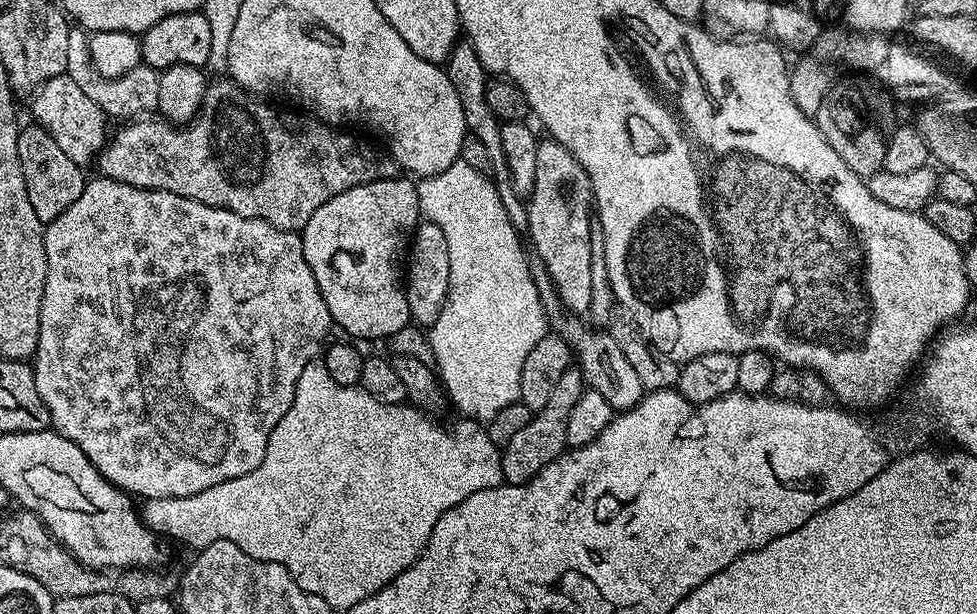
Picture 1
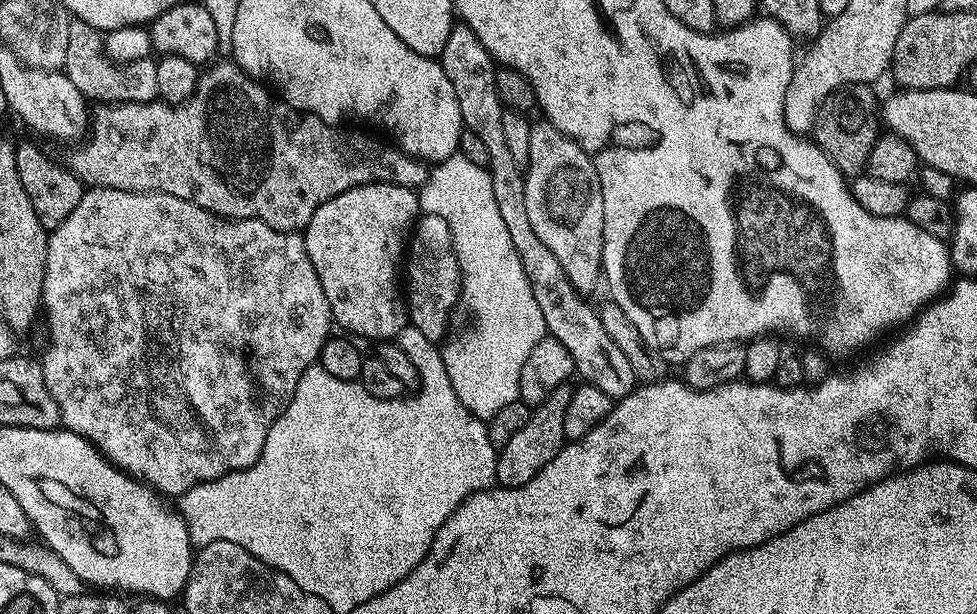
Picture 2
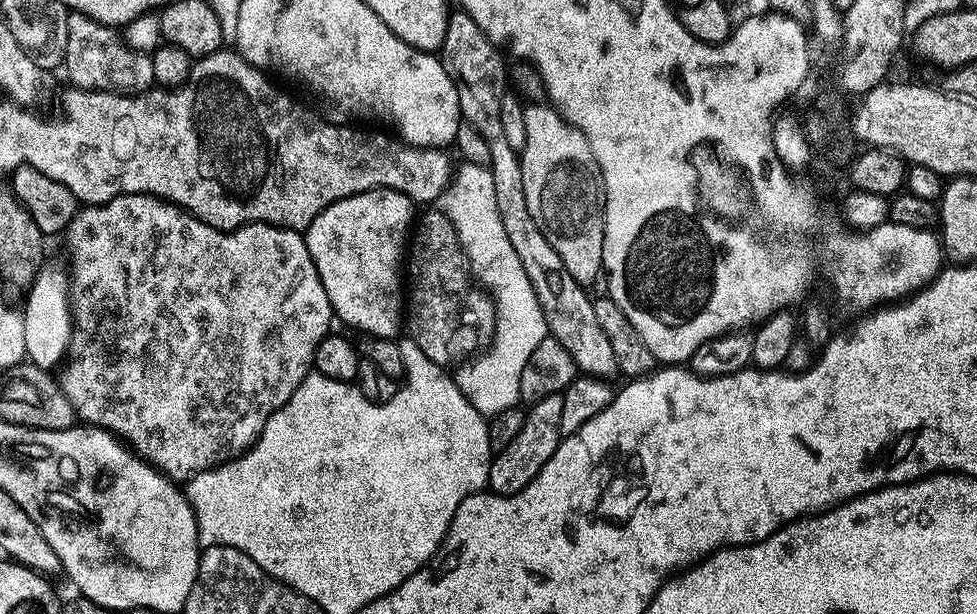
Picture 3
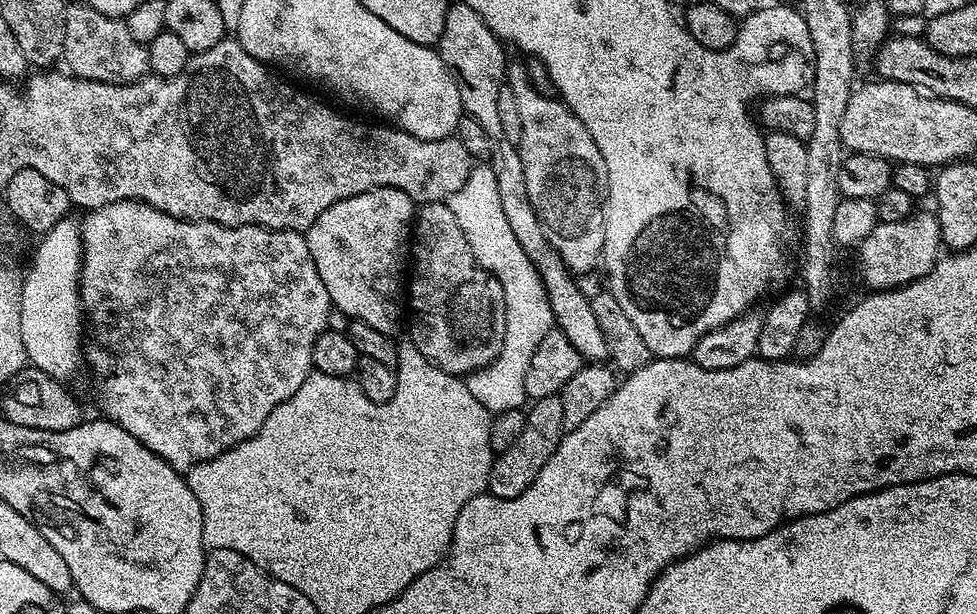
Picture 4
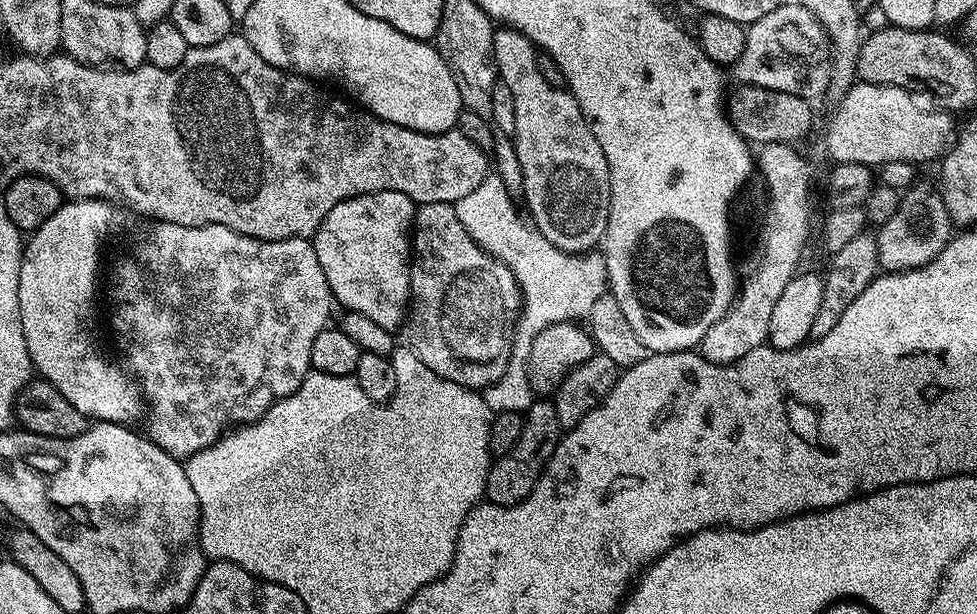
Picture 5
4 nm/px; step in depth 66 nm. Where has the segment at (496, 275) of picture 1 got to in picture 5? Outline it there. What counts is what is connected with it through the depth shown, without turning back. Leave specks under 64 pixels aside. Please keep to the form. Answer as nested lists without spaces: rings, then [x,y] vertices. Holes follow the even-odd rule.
[[[489,174],[466,198],[457,200],[454,207],[458,222],[474,238],[474,242],[488,255],[501,260],[514,274],[520,287],[521,305],[512,334],[512,357],[508,368],[482,395],[493,413],[516,411],[525,413],[534,403],[534,393],[528,381],[528,355],[530,346],[546,326],[554,322],[583,321],[590,314],[590,306],[604,292],[609,291],[608,271],[603,251],[563,252],[558,250],[516,209],[517,201],[506,190],[502,178]]]

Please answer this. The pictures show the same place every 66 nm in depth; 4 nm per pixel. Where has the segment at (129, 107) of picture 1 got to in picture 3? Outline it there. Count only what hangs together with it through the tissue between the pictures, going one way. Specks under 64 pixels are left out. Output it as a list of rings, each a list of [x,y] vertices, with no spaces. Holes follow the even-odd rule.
[[[69,11],[66,22],[66,54],[62,72],[68,75],[72,88],[82,88],[85,92],[118,92],[122,96],[139,96],[156,84],[154,62],[151,55],[132,49],[125,43],[123,35],[115,27],[98,22],[81,12]]]

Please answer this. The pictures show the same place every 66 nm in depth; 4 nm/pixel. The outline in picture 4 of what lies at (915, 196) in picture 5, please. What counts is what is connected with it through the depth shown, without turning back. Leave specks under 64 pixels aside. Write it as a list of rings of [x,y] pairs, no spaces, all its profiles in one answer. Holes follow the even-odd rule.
[[[917,211],[905,220],[877,223],[871,234],[858,244],[860,276],[872,290],[901,288],[929,272],[942,252],[940,223],[931,211]]]

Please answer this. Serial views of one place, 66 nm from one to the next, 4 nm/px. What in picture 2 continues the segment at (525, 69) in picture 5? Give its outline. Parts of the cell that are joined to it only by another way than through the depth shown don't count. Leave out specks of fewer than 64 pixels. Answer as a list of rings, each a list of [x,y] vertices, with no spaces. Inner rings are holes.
[[[547,122],[533,123],[530,130],[530,154],[528,155],[528,163],[524,174],[524,185],[526,186],[526,214],[529,216],[535,232],[538,233],[538,238],[542,238],[542,243],[551,250],[554,258],[558,258],[559,265],[566,272],[566,278],[570,278],[570,286],[574,286],[574,290],[578,290],[581,296],[585,298],[591,297],[591,292],[599,284],[601,287],[604,270],[604,207],[602,206],[602,186],[600,185],[600,175],[594,166],[591,156],[589,156],[586,150],[582,150],[582,146],[577,140],[571,140],[569,136],[562,134],[562,130],[558,130],[553,124]]]

